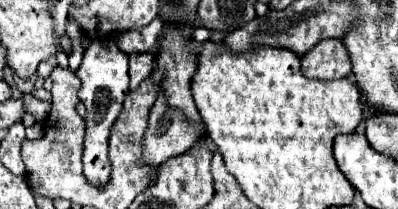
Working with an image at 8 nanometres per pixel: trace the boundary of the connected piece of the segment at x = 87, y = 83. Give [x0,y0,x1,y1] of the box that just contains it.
[76,40,128,188]

